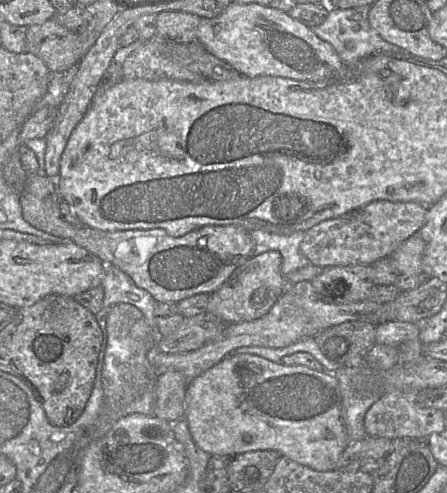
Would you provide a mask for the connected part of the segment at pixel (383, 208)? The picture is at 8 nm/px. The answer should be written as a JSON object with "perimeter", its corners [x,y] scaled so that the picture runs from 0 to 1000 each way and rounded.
{"perimeter":[[[841,406],[747,444],[725,446],[682,471],[673,513],[705,540],[830,538],[872,521],[893,497],[953,450],[960,418],[931,410]]]}

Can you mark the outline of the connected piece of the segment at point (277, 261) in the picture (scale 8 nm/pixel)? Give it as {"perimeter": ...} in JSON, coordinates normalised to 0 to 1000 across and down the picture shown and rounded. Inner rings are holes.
{"perimeter":[[[597,509],[559,521],[535,540],[490,586],[470,596],[461,633],[508,657],[579,647],[595,639],[640,588],[642,568],[629,554],[631,519]]]}

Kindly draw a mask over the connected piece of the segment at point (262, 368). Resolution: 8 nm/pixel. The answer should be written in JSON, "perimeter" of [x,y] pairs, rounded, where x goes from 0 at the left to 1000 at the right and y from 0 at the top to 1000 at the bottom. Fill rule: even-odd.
{"perimeter":[[[568,718],[506,722],[441,763],[416,787],[412,846],[434,899],[472,925],[517,925],[615,913],[633,927],[705,955],[747,955],[774,907],[785,899],[765,848],[761,783],[747,761],[680,742],[640,742]]]}

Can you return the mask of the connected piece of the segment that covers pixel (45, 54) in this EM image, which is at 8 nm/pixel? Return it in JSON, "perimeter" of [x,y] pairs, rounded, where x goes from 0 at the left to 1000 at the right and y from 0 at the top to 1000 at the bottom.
{"perimeter":[[[121,37],[60,55],[58,103],[89,118],[116,148],[172,134],[186,116],[172,63],[148,59]]]}

